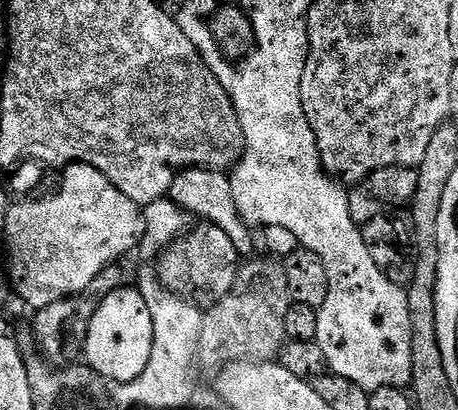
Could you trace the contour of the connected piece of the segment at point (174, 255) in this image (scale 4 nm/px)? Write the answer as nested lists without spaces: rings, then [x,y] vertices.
[[[197,223],[192,229],[193,226],[161,250],[156,258],[155,273],[169,292],[178,297],[192,298],[198,306],[210,307],[234,287],[243,257],[237,252],[235,243],[231,243],[227,231],[219,231],[219,227],[208,223]]]

